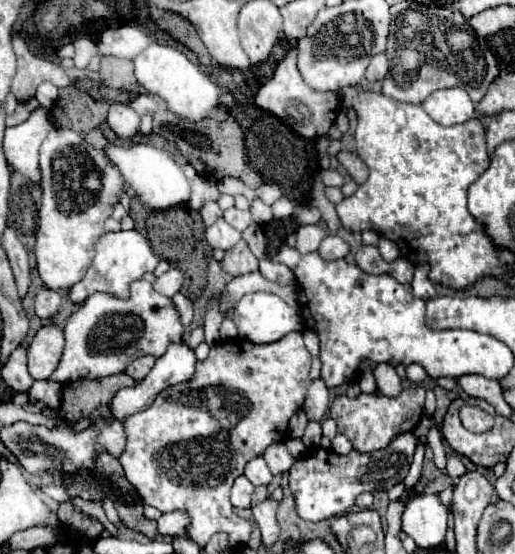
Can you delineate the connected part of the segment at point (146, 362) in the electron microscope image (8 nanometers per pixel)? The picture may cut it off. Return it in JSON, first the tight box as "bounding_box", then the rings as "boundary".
{"bounding_box":[125,355,155,381],"boundary":[[[151,355],[137,357],[137,359],[125,369],[125,373],[131,375],[135,381],[141,381],[141,379],[145,379],[145,375],[153,369],[153,365],[155,365],[155,357],[151,357]]]}

